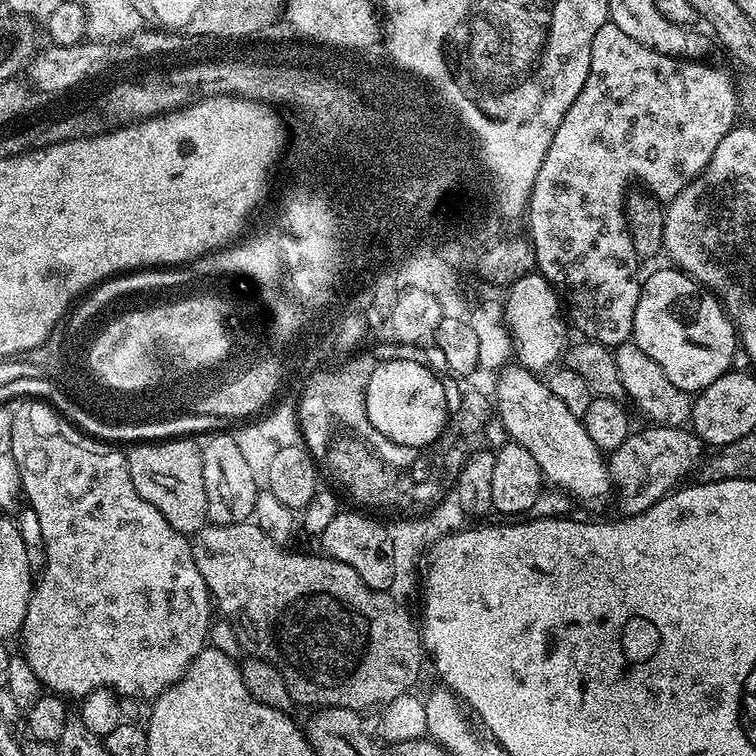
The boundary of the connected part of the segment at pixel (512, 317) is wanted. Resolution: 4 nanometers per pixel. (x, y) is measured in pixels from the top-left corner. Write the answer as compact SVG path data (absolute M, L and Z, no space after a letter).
M536 270L514 281L506 293L508 297L504 296L502 301L505 322L512 336L515 359L521 368L528 368L532 373L547 373L563 357L570 344L570 339L568 340L570 324L562 307L560 293Z

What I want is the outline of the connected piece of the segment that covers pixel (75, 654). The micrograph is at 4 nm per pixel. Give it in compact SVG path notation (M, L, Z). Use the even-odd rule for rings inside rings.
M24 398L20 405L12 408L13 430L10 432L10 447L17 469L20 472L20 486L27 507L38 514L38 522L42 526L44 539L44 567L39 569L38 579L32 589L32 597L26 606L26 618L18 633L19 651L24 660L30 662L30 670L38 674L41 685L49 693L61 698L77 696L83 698L100 688L111 689L117 697L137 696L145 702L151 701L168 689L169 684L175 684L183 676L190 662L210 640L210 629L214 623L214 601L208 591L202 574L198 574L198 566L194 562L194 554L189 537L185 533L174 530L170 522L138 490L134 490L134 482L128 473L128 457L119 452L117 445L95 439L81 431L71 420L67 420L57 412L50 403L39 398Z

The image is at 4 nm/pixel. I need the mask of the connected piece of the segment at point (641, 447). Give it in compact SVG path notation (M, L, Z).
M644 427L648 428L641 432L633 431L626 442L622 442L622 446L615 448L607 457L614 485L614 500L620 503L624 516L637 516L654 506L677 485L687 481L687 476L699 469L706 456L704 441L698 439L695 432L687 427Z

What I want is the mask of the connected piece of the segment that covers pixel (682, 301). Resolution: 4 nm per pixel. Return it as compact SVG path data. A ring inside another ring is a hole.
M675 266L660 268L643 277L638 298L638 310L634 310L634 326L631 343L646 354L658 366L662 366L662 374L678 386L678 390L689 394L702 391L710 382L722 378L733 367L732 359L738 356L738 333L736 325L723 303L698 280L693 280L687 272L681 272Z

